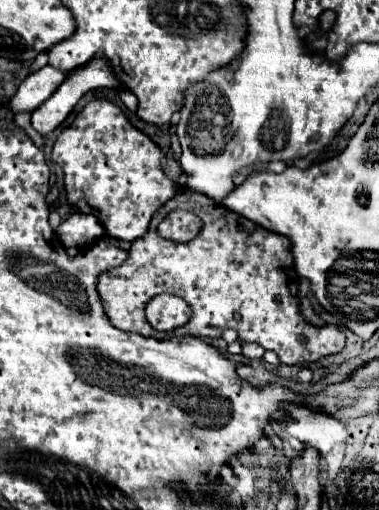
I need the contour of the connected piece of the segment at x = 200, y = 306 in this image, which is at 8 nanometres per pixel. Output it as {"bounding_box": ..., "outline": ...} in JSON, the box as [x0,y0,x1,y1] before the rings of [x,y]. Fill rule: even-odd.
{"bounding_box":[98,188,346,364],"outline":[[[180,188],[178,194],[154,214],[148,234],[132,244],[126,262],[100,274],[98,294],[110,322],[120,330],[152,336],[154,332],[144,316],[146,292],[170,292],[184,298],[192,308],[186,336],[220,338],[226,328],[232,328],[242,342],[256,342],[266,350],[274,350],[286,364],[308,364],[340,352],[346,336],[336,326],[316,328],[302,318],[294,284],[298,276],[292,266],[294,260],[288,238],[224,206],[212,204],[204,194]],[[176,208],[188,210],[202,220],[200,234],[186,244],[164,240],[156,228],[164,220],[164,214]],[[236,312],[242,316],[240,324],[232,318]],[[300,336],[306,338],[306,344],[300,342]]]}

